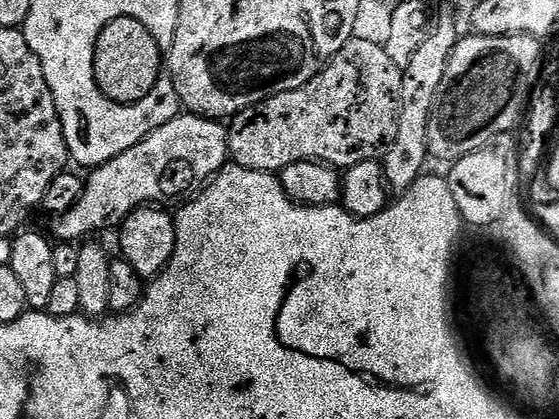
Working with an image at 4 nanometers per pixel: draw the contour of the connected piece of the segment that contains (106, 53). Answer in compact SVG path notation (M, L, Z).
M146 20L114 22L104 36L95 38L98 42L92 41L92 83L101 99L109 100L120 108L137 107L156 87L160 87L162 78L167 76L172 40L161 38Z

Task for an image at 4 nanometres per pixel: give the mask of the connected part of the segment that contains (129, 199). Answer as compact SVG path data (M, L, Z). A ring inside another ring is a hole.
M181 114L175 116L166 126L158 126L138 146L130 146L118 158L101 164L87 173L84 193L70 210L59 213L52 224L51 235L60 242L80 242L91 232L100 232L107 224L119 226L134 210L145 206L179 206L201 191L213 178L220 175L224 165L229 163L228 130L219 120L208 120L205 116Z

